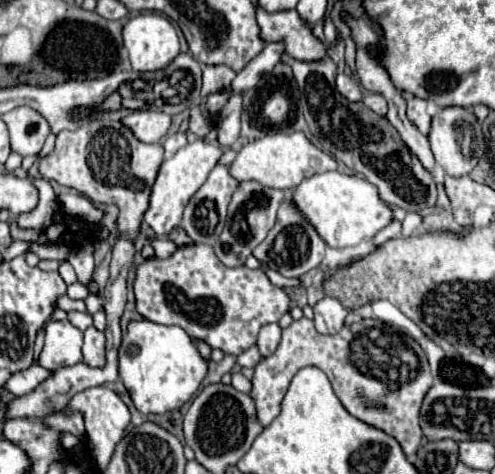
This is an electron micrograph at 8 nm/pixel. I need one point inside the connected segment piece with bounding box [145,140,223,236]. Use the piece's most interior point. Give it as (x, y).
(179, 177)

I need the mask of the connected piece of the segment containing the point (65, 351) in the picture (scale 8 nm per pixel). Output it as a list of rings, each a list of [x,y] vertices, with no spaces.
[[[51,320],[45,326],[45,346],[39,364],[47,370],[57,370],[67,364],[79,364],[83,346],[83,332],[69,320]]]

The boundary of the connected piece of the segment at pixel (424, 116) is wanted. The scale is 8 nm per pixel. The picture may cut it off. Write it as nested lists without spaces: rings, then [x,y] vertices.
[[[409,98],[407,100],[407,116],[409,116],[409,120],[413,120],[413,124],[417,126],[417,130],[421,134],[427,134],[429,132],[431,116],[427,114],[427,102],[425,100]]]

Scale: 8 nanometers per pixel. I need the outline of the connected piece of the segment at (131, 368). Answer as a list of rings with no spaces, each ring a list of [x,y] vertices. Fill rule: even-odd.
[[[131,320],[119,346],[121,380],[133,404],[143,414],[165,414],[179,410],[199,390],[207,376],[207,360],[199,354],[191,336],[177,326],[163,326],[151,320]]]

